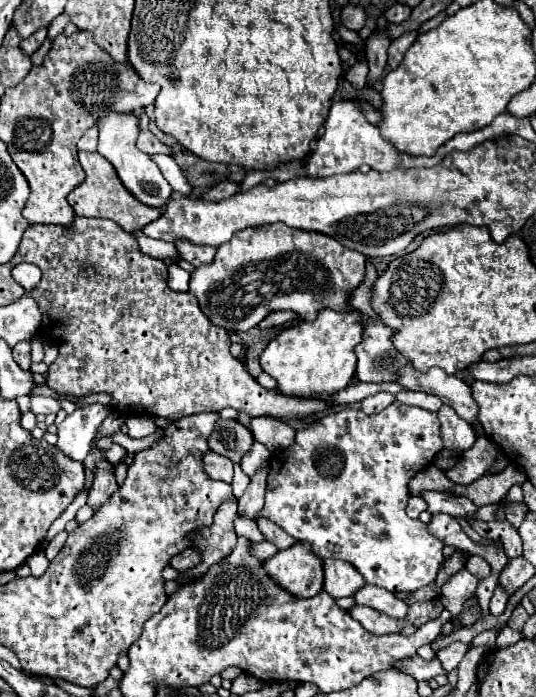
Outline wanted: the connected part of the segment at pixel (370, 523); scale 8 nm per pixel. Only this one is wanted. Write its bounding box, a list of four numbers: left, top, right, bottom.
[256,402,444,592]

